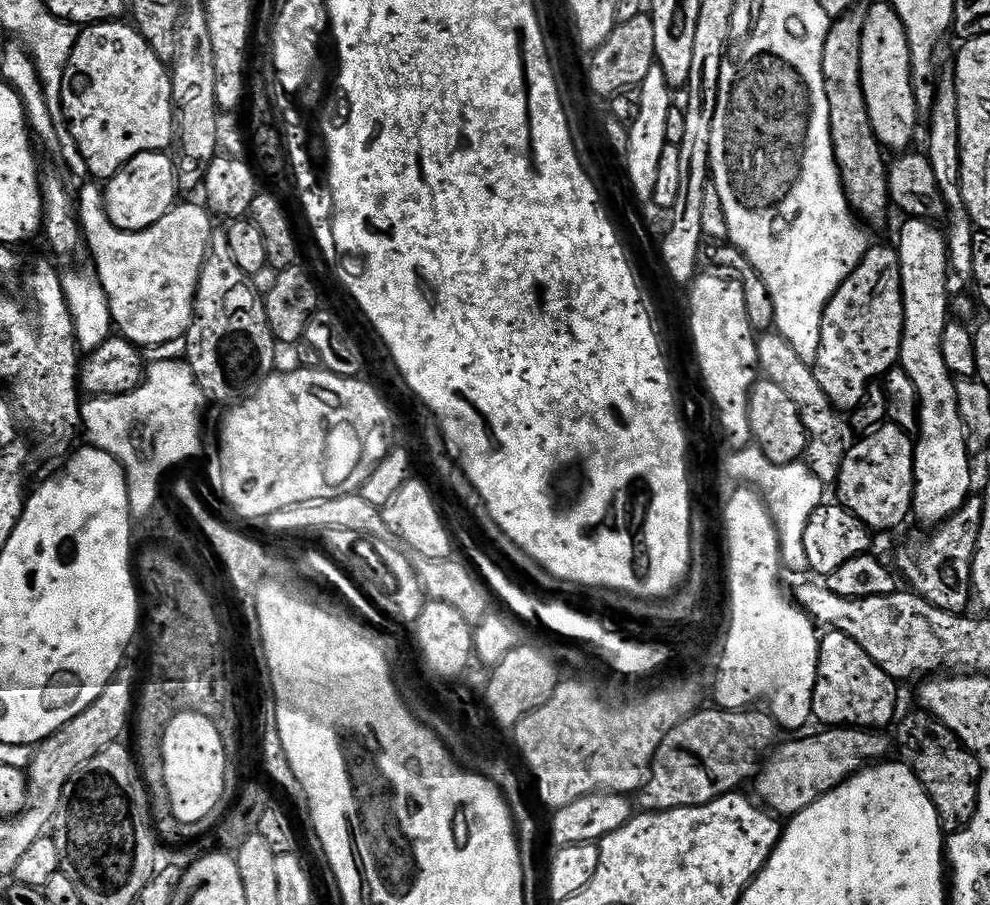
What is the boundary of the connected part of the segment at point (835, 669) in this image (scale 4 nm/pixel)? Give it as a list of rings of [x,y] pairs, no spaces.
[[[831,630],[823,633],[820,641],[820,661],[816,667],[816,685],[812,695],[812,715],[817,721],[820,719],[824,723],[821,725],[833,728],[891,729],[897,719],[896,703],[900,700],[900,692],[896,688],[899,688],[897,681],[893,680],[890,674],[886,674],[886,670],[882,670],[882,666],[878,666],[878,662],[874,662],[874,658],[870,658],[870,654],[866,654],[866,650],[858,646],[858,642],[854,642],[854,638]]]

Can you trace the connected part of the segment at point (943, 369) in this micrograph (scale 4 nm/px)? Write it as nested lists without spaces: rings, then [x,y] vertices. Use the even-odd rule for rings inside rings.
[[[930,220],[903,221],[900,228],[900,244],[895,245],[900,263],[902,282],[902,302],[904,303],[904,329],[900,347],[899,367],[914,382],[920,399],[920,430],[914,440],[914,494],[912,495],[912,516],[924,524],[939,526],[950,519],[956,511],[973,495],[972,460],[968,446],[968,434],[964,430],[962,414],[958,410],[956,380],[942,358],[942,330],[950,323],[950,296],[948,300],[948,240],[939,232],[937,225]]]

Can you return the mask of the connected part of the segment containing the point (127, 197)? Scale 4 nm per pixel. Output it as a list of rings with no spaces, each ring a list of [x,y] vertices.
[[[167,151],[147,152],[138,154],[126,162],[118,174],[114,174],[112,179],[107,181],[104,193],[104,209],[114,222],[114,226],[123,232],[137,232],[146,230],[158,222],[175,208],[178,203],[178,191],[176,187],[176,162]]]

